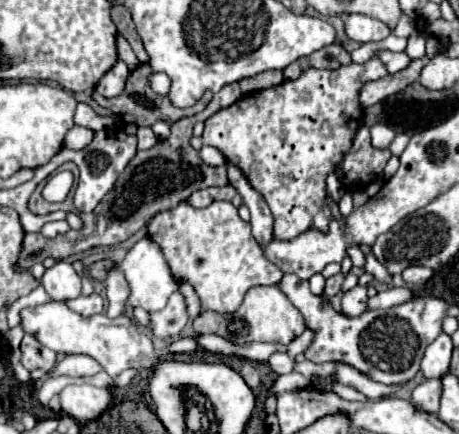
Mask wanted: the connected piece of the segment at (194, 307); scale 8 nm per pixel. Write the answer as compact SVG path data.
M180 285L180 291L182 291L184 297L186 297L190 319L196 319L196 315L200 315L200 301L198 301L198 297L194 295L194 291L192 291L190 285Z

